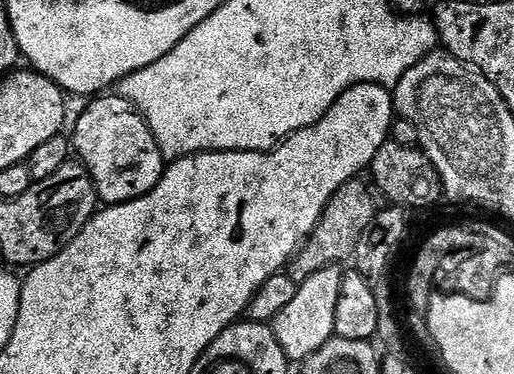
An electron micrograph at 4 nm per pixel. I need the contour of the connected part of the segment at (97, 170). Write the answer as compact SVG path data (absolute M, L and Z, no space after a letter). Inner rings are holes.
M99 95L75 121L73 149L89 171L98 200L104 206L129 203L157 187L163 178L165 158L155 133L135 106L118 95Z

